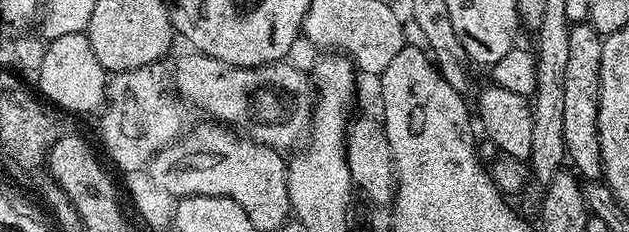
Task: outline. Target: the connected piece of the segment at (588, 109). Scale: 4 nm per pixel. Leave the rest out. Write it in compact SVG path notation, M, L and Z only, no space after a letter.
M576 24L570 29L570 52L564 69L562 96L562 132L564 149L571 169L581 179L596 180L604 173L602 148L598 140L598 104L600 103L600 61L604 47L593 26Z

